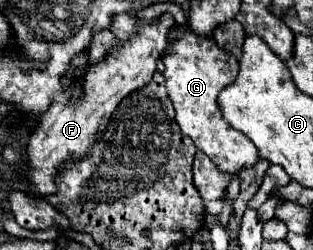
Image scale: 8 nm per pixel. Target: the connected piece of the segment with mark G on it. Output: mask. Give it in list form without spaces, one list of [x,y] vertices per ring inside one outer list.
[[[174,25],[172,29],[176,29],[176,37],[168,39],[162,63],[166,65],[166,91],[170,101],[174,103],[176,123],[180,125],[180,131],[188,135],[194,145],[218,165],[220,171],[238,173],[242,167],[254,165],[258,161],[254,143],[244,133],[238,133],[234,127],[226,125],[216,101],[220,89],[234,81],[238,73],[236,57],[220,49],[214,37],[200,37],[188,25]]]

